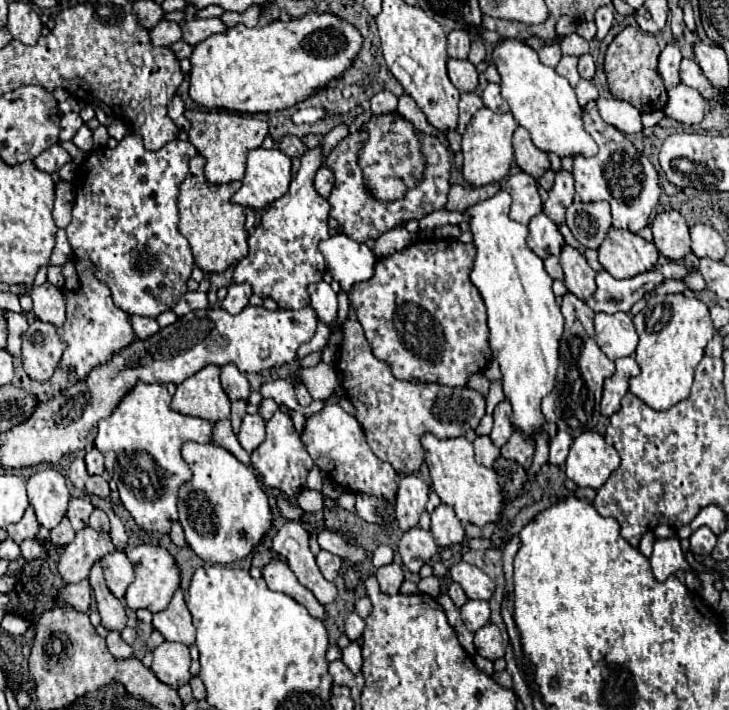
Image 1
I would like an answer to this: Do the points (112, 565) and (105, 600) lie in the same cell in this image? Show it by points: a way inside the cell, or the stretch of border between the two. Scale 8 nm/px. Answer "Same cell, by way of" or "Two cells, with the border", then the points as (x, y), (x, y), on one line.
Two cells, with the border (100, 561), (107, 588), (113, 593), (115, 598), (123, 602)

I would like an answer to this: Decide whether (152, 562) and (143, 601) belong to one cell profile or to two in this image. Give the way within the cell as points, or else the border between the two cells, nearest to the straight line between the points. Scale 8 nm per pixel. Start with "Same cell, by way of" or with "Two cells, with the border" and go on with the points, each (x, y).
Same cell, by way of (151, 582)

